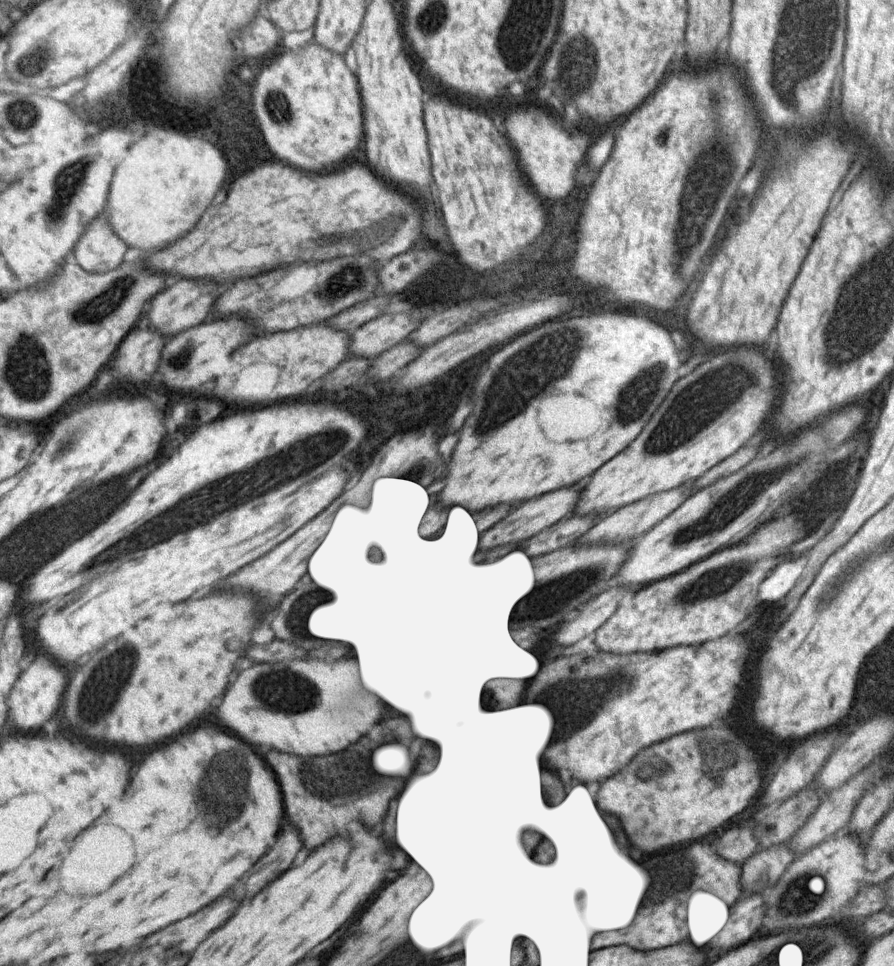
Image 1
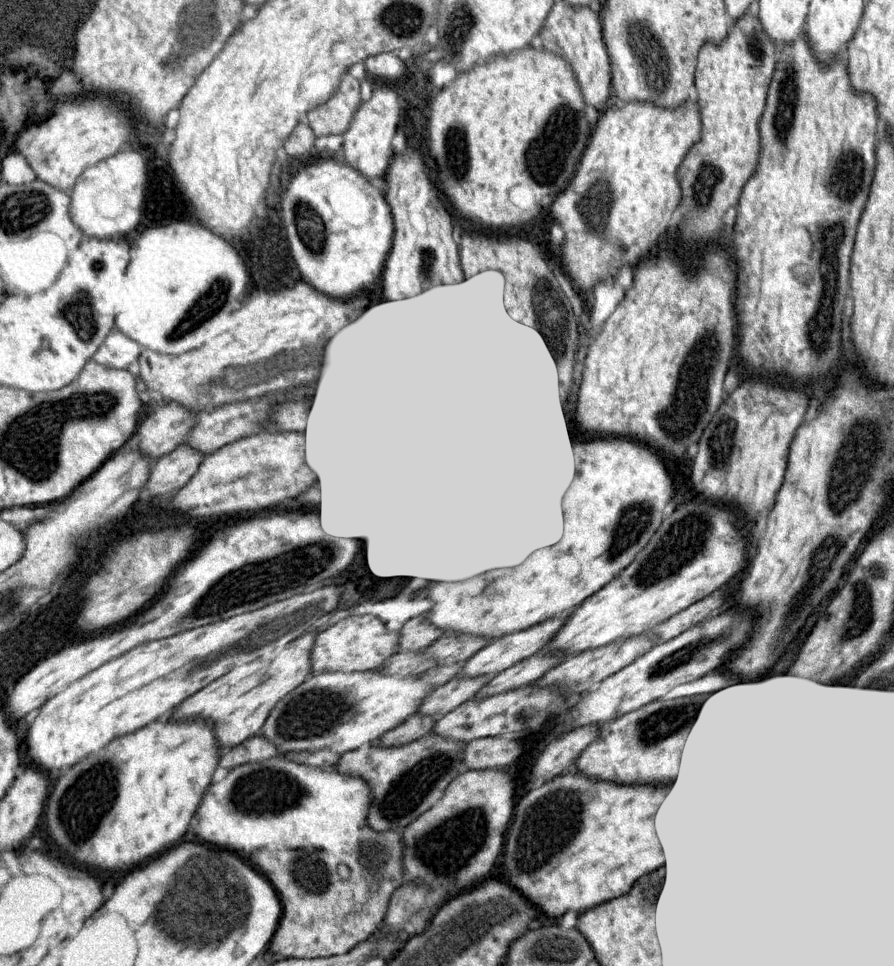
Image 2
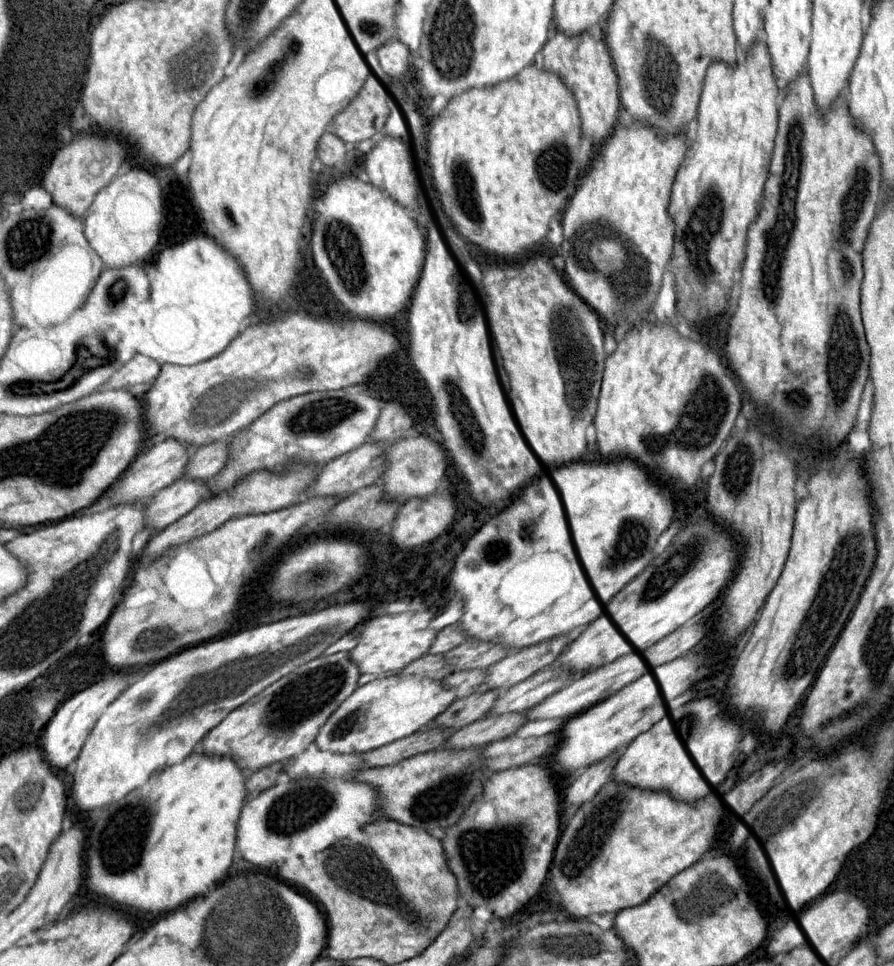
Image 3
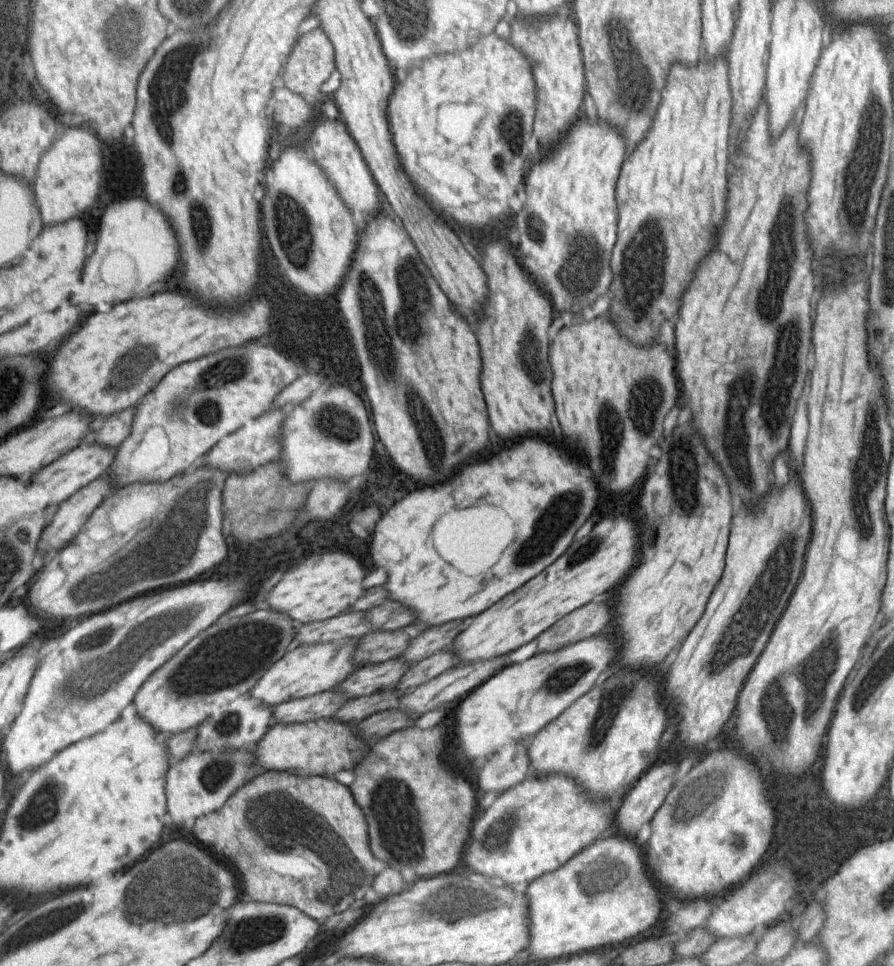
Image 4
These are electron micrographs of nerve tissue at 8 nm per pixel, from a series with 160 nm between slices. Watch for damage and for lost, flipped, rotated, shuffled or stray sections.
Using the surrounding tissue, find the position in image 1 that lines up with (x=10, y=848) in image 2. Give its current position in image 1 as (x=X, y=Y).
(x=13, y=766)

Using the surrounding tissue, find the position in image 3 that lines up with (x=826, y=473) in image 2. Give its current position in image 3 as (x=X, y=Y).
(x=855, y=451)

